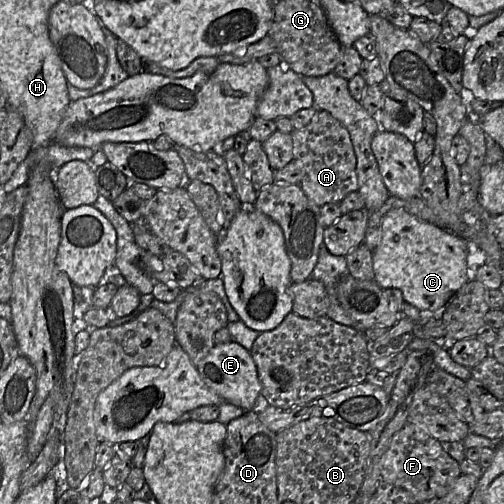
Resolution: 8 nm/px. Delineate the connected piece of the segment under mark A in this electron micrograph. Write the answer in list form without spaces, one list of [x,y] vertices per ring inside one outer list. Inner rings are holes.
[[[316,110],[312,120],[303,128],[292,132],[294,159],[303,169],[299,186],[305,195],[322,207],[340,203],[348,194],[357,191],[357,159],[348,130],[328,111]]]

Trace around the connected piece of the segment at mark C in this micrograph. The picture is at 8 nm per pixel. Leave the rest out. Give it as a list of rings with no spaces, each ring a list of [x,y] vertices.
[[[391,209],[382,218],[379,242],[373,251],[374,281],[382,289],[401,290],[404,301],[421,311],[441,311],[457,291],[472,279],[472,267],[470,269],[468,265],[471,252],[470,244],[463,238],[422,221],[404,209]]]

